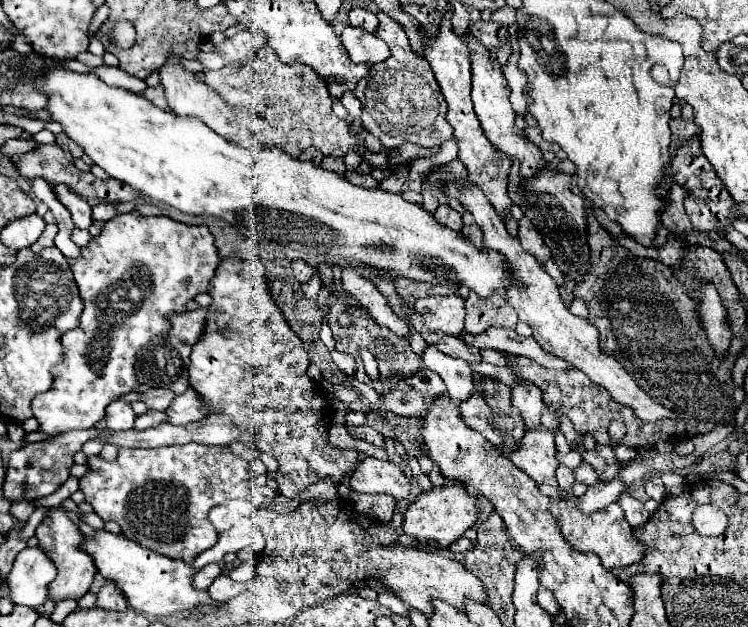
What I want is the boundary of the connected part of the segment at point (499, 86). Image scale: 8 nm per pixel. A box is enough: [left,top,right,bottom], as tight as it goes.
[468,40,548,178]

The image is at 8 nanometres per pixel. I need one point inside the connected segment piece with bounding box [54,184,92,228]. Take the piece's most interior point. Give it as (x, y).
(80, 209)

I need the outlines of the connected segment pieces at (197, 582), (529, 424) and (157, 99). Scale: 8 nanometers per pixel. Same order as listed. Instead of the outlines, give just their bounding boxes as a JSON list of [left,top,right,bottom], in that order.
[[194,564,220,590],[512,378,546,428],[144,85,170,111]]

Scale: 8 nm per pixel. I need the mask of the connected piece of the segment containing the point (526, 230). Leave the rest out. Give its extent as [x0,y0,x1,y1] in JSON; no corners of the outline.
[518,216,550,262]

